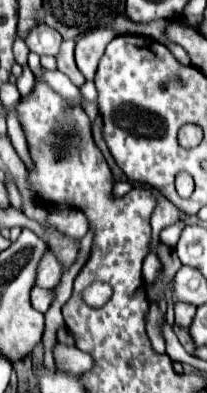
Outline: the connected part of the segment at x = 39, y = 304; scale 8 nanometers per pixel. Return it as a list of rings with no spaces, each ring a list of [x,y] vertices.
[[[33,286],[31,304],[33,304],[35,310],[47,312],[49,306],[51,306],[51,300],[53,300],[53,290],[43,290],[43,288],[39,288],[39,286]]]

